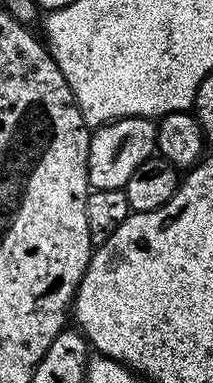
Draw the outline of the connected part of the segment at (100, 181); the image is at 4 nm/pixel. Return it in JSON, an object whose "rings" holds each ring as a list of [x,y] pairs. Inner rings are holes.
{"rings":[[[135,117],[125,121],[114,121],[110,125],[97,128],[91,134],[88,146],[88,184],[93,190],[127,190],[134,171],[142,163],[153,160],[160,147],[160,131],[155,120]]]}

